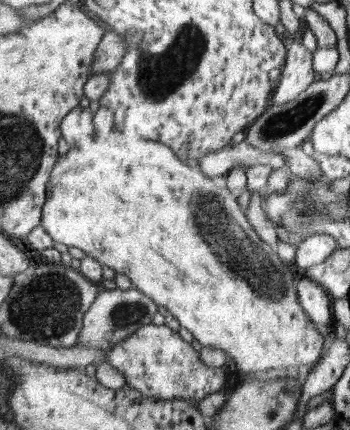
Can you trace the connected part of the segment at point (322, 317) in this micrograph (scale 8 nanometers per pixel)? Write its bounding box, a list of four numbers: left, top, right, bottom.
[298,277,334,325]

